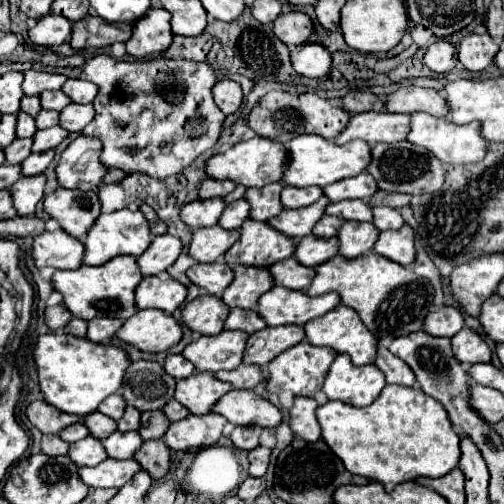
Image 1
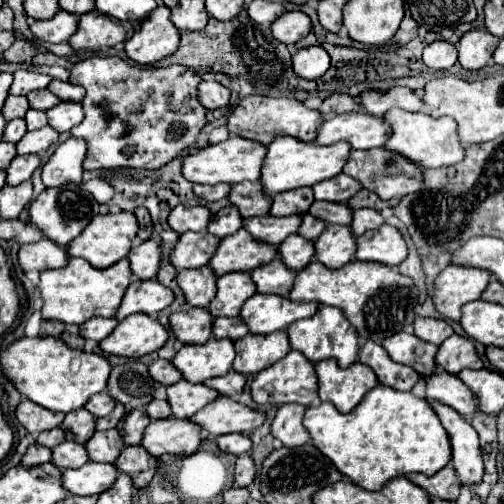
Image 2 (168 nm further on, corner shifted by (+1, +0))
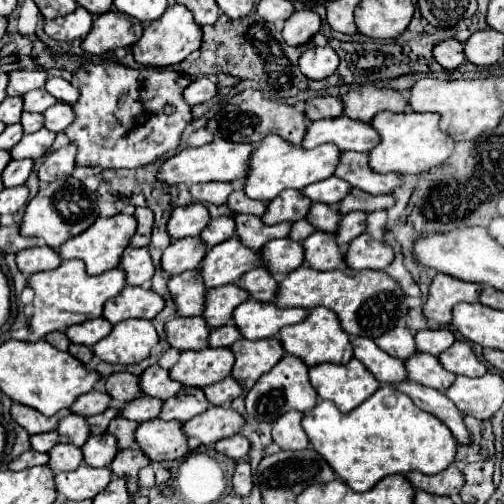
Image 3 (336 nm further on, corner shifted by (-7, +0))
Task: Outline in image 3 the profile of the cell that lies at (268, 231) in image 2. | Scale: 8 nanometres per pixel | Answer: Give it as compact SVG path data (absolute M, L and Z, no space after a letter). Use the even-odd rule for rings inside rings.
M236 214L234 220L236 220L236 236L242 240L244 246L254 250L260 250L270 240L286 238L292 228L292 222L268 226L268 224L262 224L260 218L248 216L248 214Z

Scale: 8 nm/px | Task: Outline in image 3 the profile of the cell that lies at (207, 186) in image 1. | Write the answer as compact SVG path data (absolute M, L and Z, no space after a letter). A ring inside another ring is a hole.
M208 182L208 184L192 184L190 194L196 202L224 204L232 194L234 186L230 182Z

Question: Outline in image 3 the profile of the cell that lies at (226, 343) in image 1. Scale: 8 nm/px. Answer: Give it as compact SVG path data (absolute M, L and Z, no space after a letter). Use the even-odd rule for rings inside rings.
M204 348L204 350L186 350L180 354L178 364L170 370L170 376L178 382L182 382L184 386L196 386L196 388L204 388L208 384L220 382L224 378L230 376L234 366L234 352L230 348Z

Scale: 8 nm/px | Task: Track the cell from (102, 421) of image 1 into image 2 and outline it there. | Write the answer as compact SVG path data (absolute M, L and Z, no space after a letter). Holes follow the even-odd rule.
M80 408L80 410L74 410L74 412L68 412L64 422L60 424L60 428L68 430L74 438L74 442L78 444L84 444L96 430L96 418L92 414L88 414L88 410Z

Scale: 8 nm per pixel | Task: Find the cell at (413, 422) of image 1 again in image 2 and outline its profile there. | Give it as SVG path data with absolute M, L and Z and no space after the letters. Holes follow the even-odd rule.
M382 384L372 388L364 396L364 400L348 414L338 412L330 402L322 402L316 408L310 406L304 414L302 424L308 430L312 444L324 456L328 456L332 460L332 464L346 478L350 478L350 482L354 482L356 486L360 486L364 490L378 490L388 480L392 480L396 476L406 476L410 472L422 472L426 476L432 476L438 470L442 470L452 458L450 438L444 432L440 420L434 416L434 410L430 408L430 404L424 398L416 398L412 392L398 392L392 388L384 388Z

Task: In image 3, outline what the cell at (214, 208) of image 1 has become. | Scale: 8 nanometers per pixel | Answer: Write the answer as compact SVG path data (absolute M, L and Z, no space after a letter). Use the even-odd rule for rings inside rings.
M192 202L188 206L174 208L168 220L168 234L172 238L186 238L186 236L200 236L200 232L208 226L210 214L200 202Z

